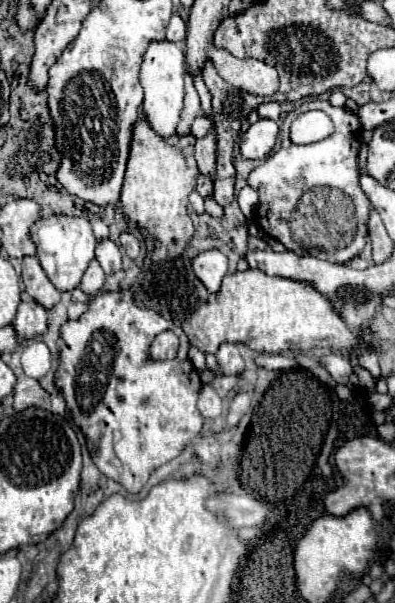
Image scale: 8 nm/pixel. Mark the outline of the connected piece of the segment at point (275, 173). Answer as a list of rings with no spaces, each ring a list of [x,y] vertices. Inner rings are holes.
[[[318,99],[318,107],[324,113],[328,113],[334,121],[334,133],[318,143],[312,145],[294,145],[288,139],[288,129],[290,123],[304,111],[308,109],[306,105],[300,109],[294,109],[286,115],[282,121],[282,139],[280,139],[280,149],[268,155],[250,175],[248,175],[248,185],[260,193],[258,197],[258,207],[254,211],[254,223],[262,229],[262,233],[270,235],[272,239],[278,239],[288,251],[294,251],[296,255],[314,255],[318,259],[330,261],[330,263],[348,263],[356,255],[362,253],[366,245],[366,223],[368,223],[368,199],[358,187],[358,151],[362,147],[362,125],[360,119],[354,111],[348,109],[336,109],[328,101]]]

